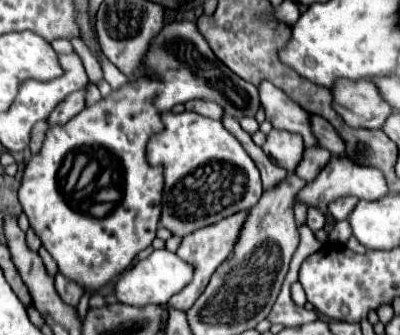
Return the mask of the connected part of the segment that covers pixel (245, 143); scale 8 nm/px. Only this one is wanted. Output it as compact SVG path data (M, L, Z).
M224 115L222 119L222 125L242 143L242 147L246 149L246 153L252 157L252 161L256 163L256 167L260 169L260 173L262 173L262 183L264 183L264 189L268 189L268 187L272 187L272 185L276 185L276 183L280 183L282 181L282 177L286 177L288 173L286 173L286 169L282 169L282 167L278 167L254 141L252 141L252 137L240 127L240 123L234 119L234 117L230 117L230 115Z

